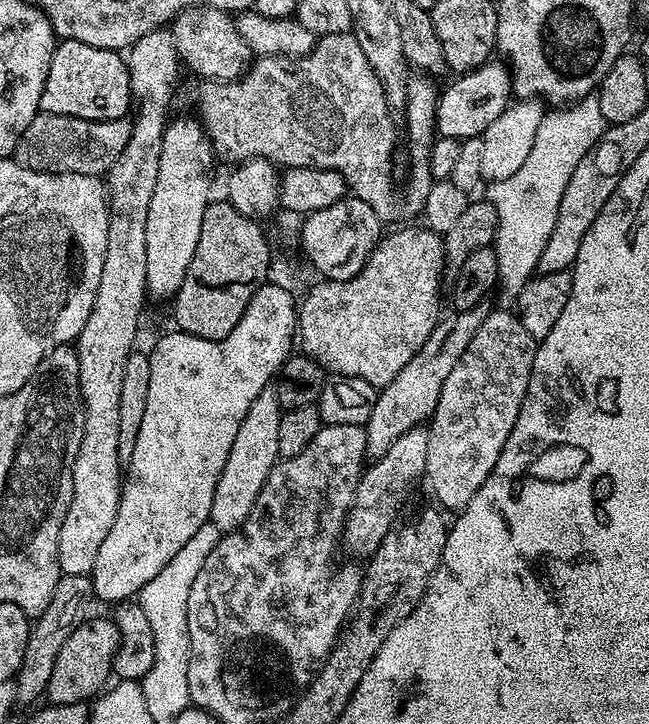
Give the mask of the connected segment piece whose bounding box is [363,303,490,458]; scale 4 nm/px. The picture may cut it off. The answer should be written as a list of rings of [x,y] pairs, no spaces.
[[[483,303],[465,312],[445,315],[436,324],[422,350],[418,350],[418,354],[414,354],[414,358],[410,358],[410,362],[402,366],[398,378],[379,389],[374,411],[370,414],[368,423],[363,425],[369,457],[386,454],[386,450],[390,450],[390,446],[394,446],[394,442],[398,442],[398,438],[406,434],[406,430],[421,427],[436,411],[438,394],[442,394],[442,382],[450,378],[450,370],[454,370],[466,346],[470,346],[470,340],[474,338],[474,334],[478,334],[478,328],[482,326],[489,311],[489,305]]]

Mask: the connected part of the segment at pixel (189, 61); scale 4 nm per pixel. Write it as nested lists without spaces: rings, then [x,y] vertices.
[[[185,8],[183,12],[175,13],[170,31],[183,67],[205,76],[205,81],[239,80],[253,63],[254,53],[248,48],[242,34],[238,34],[235,19],[217,8]]]

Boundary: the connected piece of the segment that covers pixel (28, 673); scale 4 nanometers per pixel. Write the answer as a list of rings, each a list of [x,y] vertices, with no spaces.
[[[61,575],[58,586],[54,586],[54,598],[50,598],[50,606],[41,616],[35,617],[32,624],[32,633],[26,642],[26,658],[22,658],[20,673],[16,675],[16,703],[35,705],[39,696],[43,697],[48,690],[50,674],[54,671],[54,662],[58,659],[58,650],[66,643],[66,638],[82,626],[82,622],[92,619],[98,601],[96,591],[92,585],[91,575],[66,576]]]

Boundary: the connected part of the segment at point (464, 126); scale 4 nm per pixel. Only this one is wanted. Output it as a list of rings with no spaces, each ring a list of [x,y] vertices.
[[[489,62],[472,72],[455,77],[456,81],[448,89],[439,93],[436,103],[437,133],[444,137],[454,137],[463,142],[470,137],[482,136],[490,126],[513,103],[512,74],[504,62]]]

